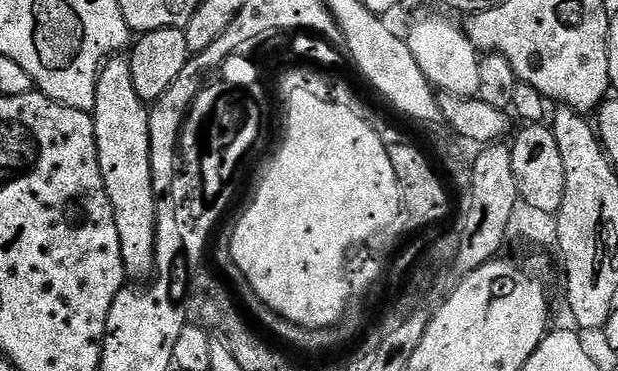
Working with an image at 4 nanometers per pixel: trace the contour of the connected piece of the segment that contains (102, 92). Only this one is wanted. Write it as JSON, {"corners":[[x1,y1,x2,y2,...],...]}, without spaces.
{"corners":[[123,56,108,58,99,69,97,100,90,116,95,122,101,180,113,208,113,220,117,220,123,266,131,280,150,277,155,269,156,196,149,168,148,109,148,103,143,102,141,96,137,96,137,88,133,88,130,61]]}

